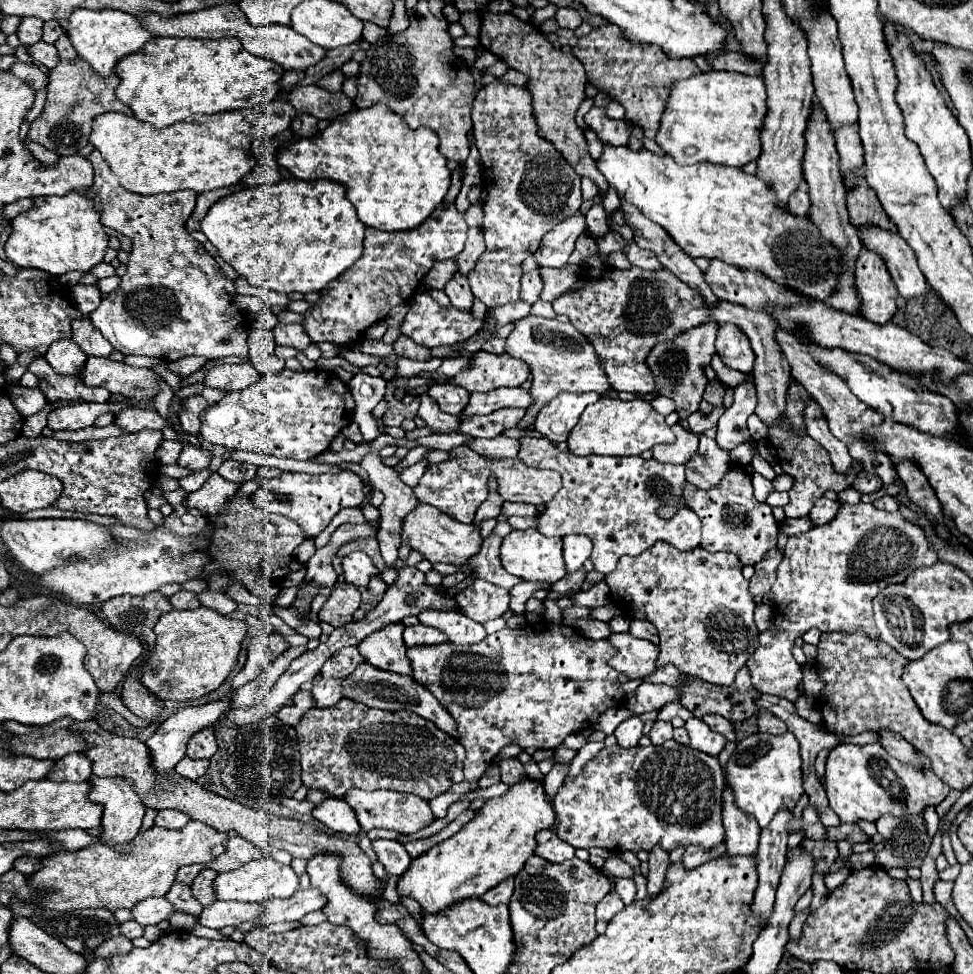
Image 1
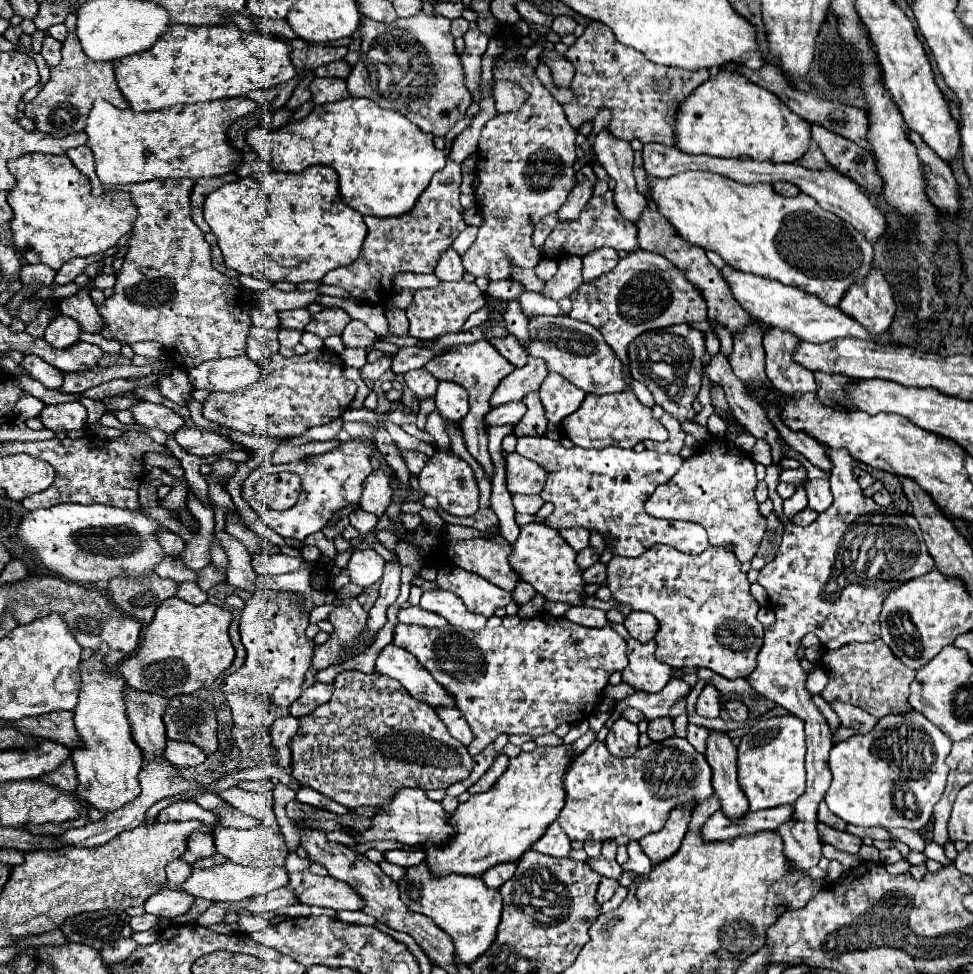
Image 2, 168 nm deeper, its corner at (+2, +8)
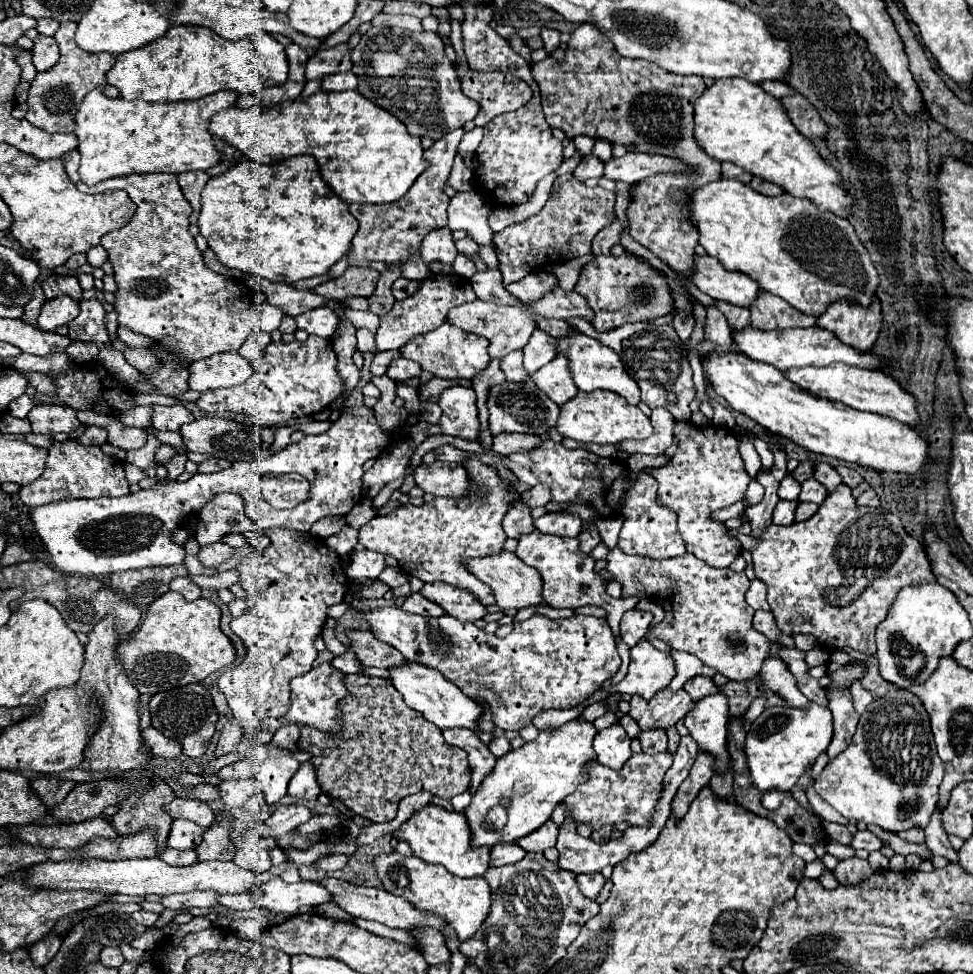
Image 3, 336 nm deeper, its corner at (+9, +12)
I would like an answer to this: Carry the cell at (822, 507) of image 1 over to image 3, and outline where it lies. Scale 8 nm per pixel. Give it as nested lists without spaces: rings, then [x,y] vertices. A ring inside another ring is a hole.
[[[813,477],[805,479],[801,483],[801,493],[799,493],[799,501],[811,501],[811,503],[817,503],[821,505],[827,497],[827,489]]]

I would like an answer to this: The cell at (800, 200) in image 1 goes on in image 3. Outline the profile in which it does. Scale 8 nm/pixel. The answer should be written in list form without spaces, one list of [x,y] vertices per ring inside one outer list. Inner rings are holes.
[[[753,177],[753,181],[751,181],[749,185],[751,185],[757,193],[771,195],[771,197],[775,197],[775,195],[781,195],[781,193],[783,193],[781,185],[773,185],[771,181],[765,181],[765,179],[761,179],[761,177]]]

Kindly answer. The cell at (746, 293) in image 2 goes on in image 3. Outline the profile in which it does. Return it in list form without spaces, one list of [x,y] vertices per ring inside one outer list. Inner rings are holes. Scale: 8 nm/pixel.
[[[695,255],[695,275],[693,285],[697,285],[703,293],[711,295],[713,299],[727,301],[731,305],[747,307],[761,295],[761,285],[757,285],[751,277],[737,271],[727,271],[721,261],[715,257],[697,257]]]

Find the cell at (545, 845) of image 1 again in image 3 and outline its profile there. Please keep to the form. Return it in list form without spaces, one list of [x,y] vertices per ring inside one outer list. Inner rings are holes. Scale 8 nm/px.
[[[549,819],[545,825],[541,825],[537,831],[521,837],[517,841],[519,847],[523,847],[525,851],[545,851],[549,847],[555,847],[557,843],[557,835],[559,835],[559,829],[557,825]]]

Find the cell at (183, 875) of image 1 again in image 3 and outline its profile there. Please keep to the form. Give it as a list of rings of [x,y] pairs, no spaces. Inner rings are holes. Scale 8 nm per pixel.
[[[175,819],[171,825],[167,845],[173,849],[179,849],[179,851],[195,849],[201,843],[203,833],[205,833],[205,829],[201,829],[197,823],[185,821],[185,819]]]

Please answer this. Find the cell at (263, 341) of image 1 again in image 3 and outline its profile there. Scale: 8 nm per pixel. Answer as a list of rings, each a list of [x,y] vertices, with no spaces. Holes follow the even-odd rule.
[[[253,331],[247,339],[245,339],[245,343],[239,347],[239,355],[241,357],[245,357],[247,361],[257,361],[259,357],[263,357],[263,353],[265,353],[265,347],[271,343],[271,337],[269,337],[269,333],[265,333],[265,331]]]

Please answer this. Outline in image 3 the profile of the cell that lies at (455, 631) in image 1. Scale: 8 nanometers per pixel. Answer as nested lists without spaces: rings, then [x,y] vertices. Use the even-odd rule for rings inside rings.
[[[427,583],[423,585],[423,589],[419,591],[423,597],[427,597],[429,601],[437,603],[439,607],[445,609],[447,615],[459,619],[459,621],[467,621],[467,623],[473,623],[481,617],[485,617],[487,609],[467,591],[461,591],[453,585],[447,585],[447,583]]]

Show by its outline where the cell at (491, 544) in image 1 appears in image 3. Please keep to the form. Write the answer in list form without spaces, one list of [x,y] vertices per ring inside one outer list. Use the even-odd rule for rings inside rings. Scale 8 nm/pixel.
[[[443,323],[441,327],[425,333],[425,335],[413,337],[407,345],[401,347],[401,353],[403,353],[403,357],[417,361],[423,371],[429,371],[441,379],[467,379],[467,381],[471,381],[491,361],[489,353],[487,353],[487,339],[485,337],[465,333],[463,329],[457,329],[449,323]]]

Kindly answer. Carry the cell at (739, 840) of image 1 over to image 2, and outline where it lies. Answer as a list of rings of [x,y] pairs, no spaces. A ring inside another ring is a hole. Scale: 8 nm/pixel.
[[[712,731],[706,739],[708,765],[712,767],[712,787],[720,797],[722,811],[728,819],[738,821],[748,811],[748,799],[738,785],[738,769],[736,769],[736,747],[728,733]]]

